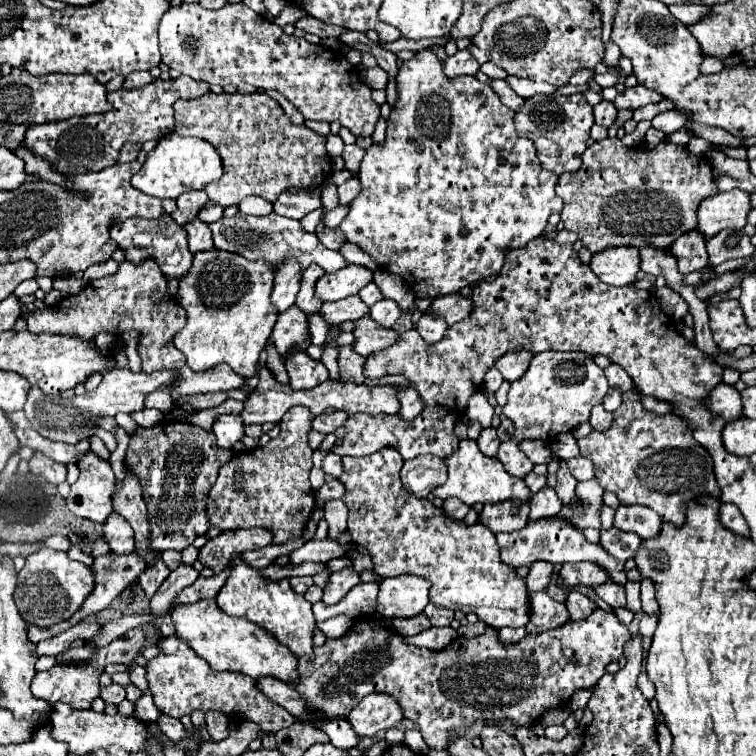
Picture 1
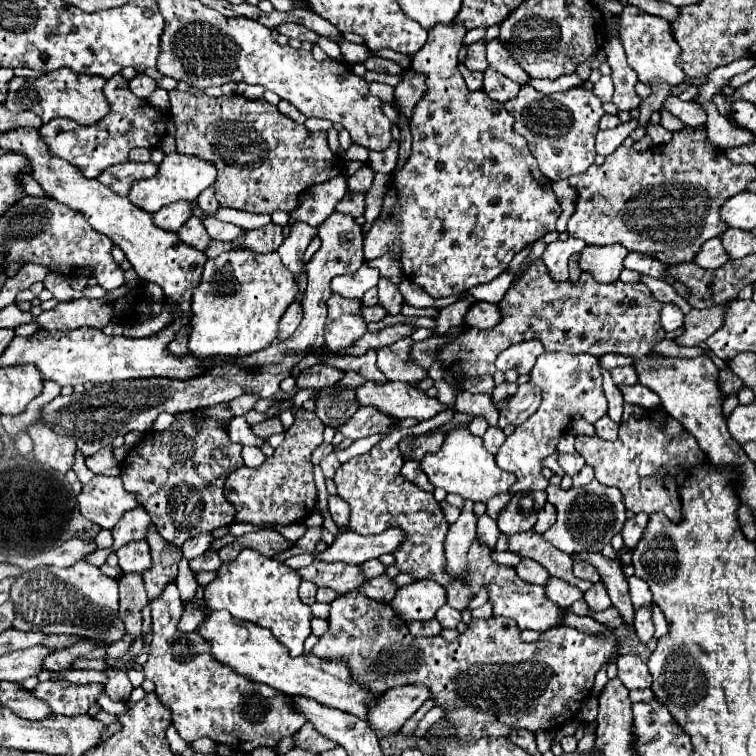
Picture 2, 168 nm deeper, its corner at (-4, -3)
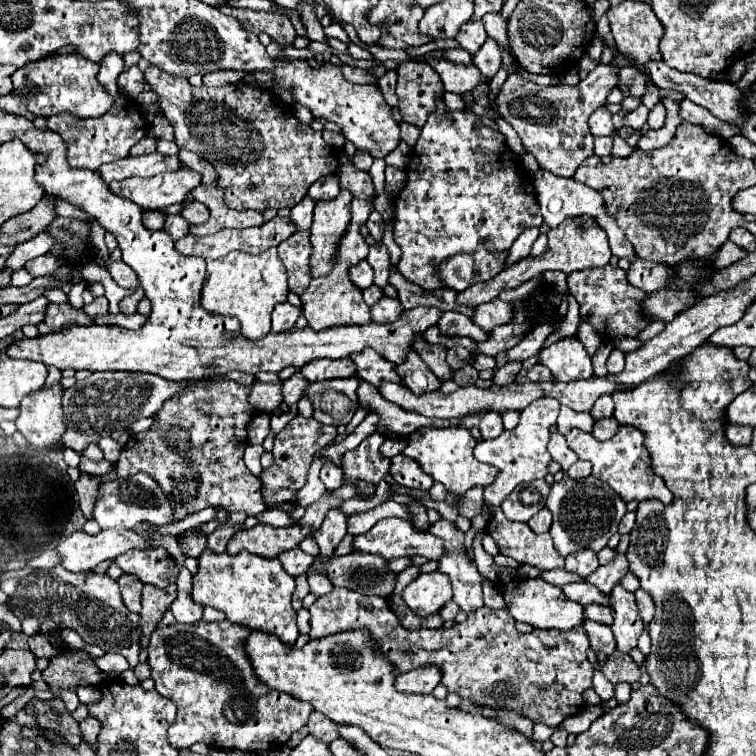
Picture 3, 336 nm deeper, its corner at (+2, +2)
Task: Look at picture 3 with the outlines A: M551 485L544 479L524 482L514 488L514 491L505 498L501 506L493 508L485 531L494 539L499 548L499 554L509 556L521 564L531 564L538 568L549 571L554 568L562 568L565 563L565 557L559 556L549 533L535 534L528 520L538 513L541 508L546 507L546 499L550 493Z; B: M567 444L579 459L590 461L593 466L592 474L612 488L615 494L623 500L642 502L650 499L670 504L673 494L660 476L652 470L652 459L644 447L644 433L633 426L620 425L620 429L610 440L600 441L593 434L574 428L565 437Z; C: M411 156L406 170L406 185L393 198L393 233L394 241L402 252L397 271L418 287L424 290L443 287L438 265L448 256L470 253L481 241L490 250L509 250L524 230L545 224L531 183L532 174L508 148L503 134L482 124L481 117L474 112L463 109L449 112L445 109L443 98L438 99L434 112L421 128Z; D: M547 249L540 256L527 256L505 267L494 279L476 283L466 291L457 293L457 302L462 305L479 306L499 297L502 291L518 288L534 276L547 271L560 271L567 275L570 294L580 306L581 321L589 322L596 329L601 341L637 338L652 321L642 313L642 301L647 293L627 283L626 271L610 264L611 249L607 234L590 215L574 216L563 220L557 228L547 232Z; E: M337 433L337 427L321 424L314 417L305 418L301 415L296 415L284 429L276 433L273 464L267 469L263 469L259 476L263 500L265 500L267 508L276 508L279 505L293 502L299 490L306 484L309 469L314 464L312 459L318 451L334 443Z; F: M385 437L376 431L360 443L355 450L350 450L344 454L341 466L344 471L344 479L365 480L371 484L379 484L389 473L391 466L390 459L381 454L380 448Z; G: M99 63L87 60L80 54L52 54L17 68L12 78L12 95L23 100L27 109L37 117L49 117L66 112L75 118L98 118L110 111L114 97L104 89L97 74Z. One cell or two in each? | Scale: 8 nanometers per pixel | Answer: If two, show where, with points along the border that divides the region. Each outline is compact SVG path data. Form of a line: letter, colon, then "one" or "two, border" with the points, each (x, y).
A: two, border (501, 506), (500, 509), (510, 519), (527, 523)
B: one
C: one
D: two, border (609, 263), (599, 267), (577, 269), (567, 275)
E: one
F: one
G: one

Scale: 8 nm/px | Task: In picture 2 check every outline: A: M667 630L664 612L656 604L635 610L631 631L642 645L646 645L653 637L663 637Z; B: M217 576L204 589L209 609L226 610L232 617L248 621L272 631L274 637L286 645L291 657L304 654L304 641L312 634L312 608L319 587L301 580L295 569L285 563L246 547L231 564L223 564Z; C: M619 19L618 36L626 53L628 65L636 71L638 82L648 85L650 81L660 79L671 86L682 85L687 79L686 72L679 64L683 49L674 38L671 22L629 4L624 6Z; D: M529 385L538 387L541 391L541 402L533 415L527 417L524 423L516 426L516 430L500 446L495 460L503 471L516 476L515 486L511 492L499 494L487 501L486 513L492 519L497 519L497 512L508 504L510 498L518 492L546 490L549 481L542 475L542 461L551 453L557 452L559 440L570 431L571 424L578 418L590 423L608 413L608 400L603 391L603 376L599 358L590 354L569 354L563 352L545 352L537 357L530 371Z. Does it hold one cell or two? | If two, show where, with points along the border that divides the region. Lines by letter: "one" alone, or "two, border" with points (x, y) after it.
A: two, border (651, 606), (650, 620), (655, 636)
B: two, border (301, 580), (298, 587), (298, 596), (305, 604), (310, 606)
C: one
D: one

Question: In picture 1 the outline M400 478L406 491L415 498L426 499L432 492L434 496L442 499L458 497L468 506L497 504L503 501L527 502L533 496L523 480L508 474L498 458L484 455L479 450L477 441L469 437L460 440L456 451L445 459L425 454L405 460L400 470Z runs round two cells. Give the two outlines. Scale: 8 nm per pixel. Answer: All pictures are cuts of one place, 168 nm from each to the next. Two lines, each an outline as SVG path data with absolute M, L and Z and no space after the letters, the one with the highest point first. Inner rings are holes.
M469 437L460 440L456 451L447 456L444 462L447 466L448 477L446 482L433 490L434 496L442 499L458 497L461 502L465 502L468 506L497 504L503 501L527 502L533 496L523 480L508 474L504 466L501 466L498 458L484 455L479 450L477 441L471 440Z
M433 454L405 460L400 470L400 478L406 491L420 499L426 499L437 486L446 482L447 477L444 459Z

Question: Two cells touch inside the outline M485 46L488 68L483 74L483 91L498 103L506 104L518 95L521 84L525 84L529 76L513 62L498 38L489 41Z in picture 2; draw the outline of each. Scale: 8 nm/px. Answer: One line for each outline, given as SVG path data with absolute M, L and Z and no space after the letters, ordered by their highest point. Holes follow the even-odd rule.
M498 38L489 41L485 46L489 69L502 73L518 84L525 84L529 79L528 74L516 62L513 62L511 55L508 54L507 49L502 46Z
M486 68L483 75L483 91L486 91L486 94L498 103L506 104L507 101L516 97L520 92L521 84L512 81L512 79L505 77L498 71Z

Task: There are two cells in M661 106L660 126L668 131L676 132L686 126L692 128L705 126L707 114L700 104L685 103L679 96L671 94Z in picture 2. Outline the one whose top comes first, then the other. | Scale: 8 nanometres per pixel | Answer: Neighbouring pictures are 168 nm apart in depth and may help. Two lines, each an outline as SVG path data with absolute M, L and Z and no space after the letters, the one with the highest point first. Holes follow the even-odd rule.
M671 94L661 106L660 110L665 110L665 112L670 112L672 116L678 117L687 127L705 126L707 114L700 104L694 102L685 103L679 96Z
M659 110L661 121L660 126L664 127L671 132L676 132L678 130L684 129L687 125L680 121L678 117L672 116L670 112L665 112L665 110Z

